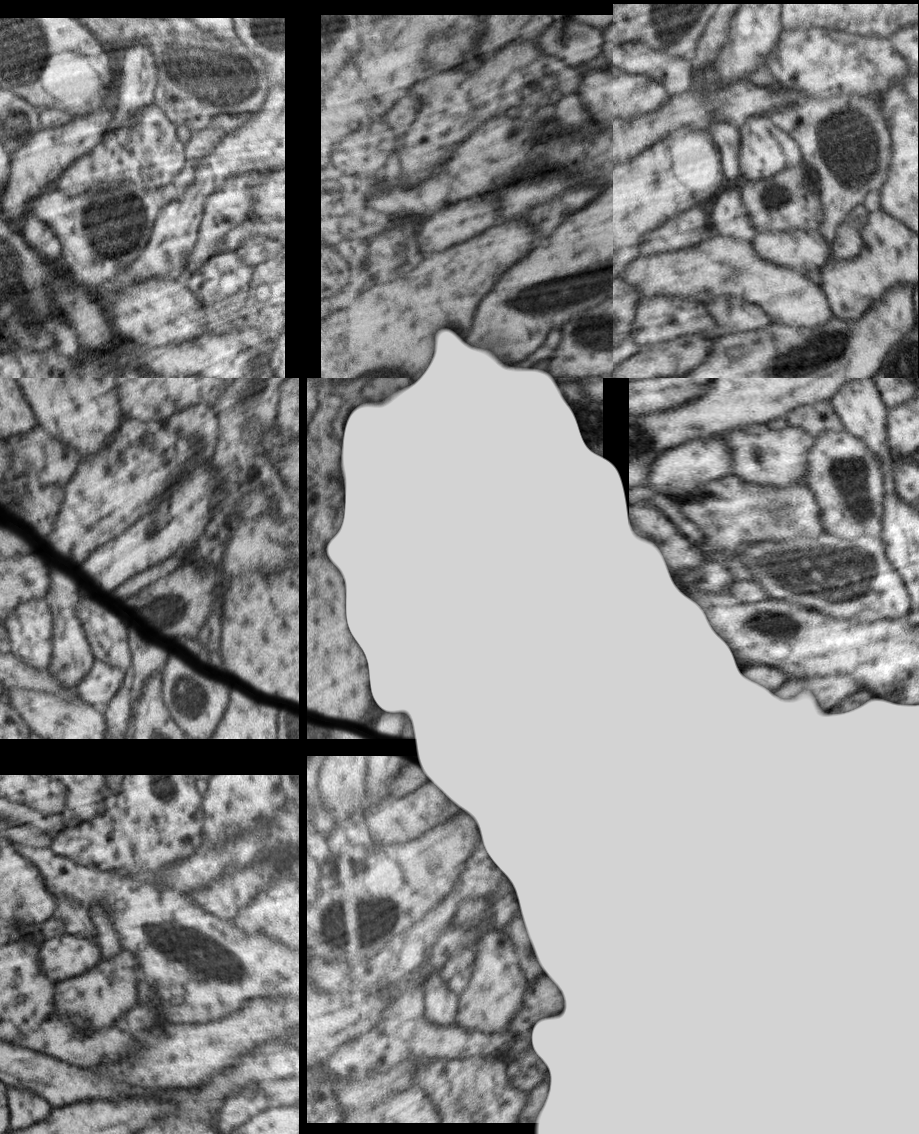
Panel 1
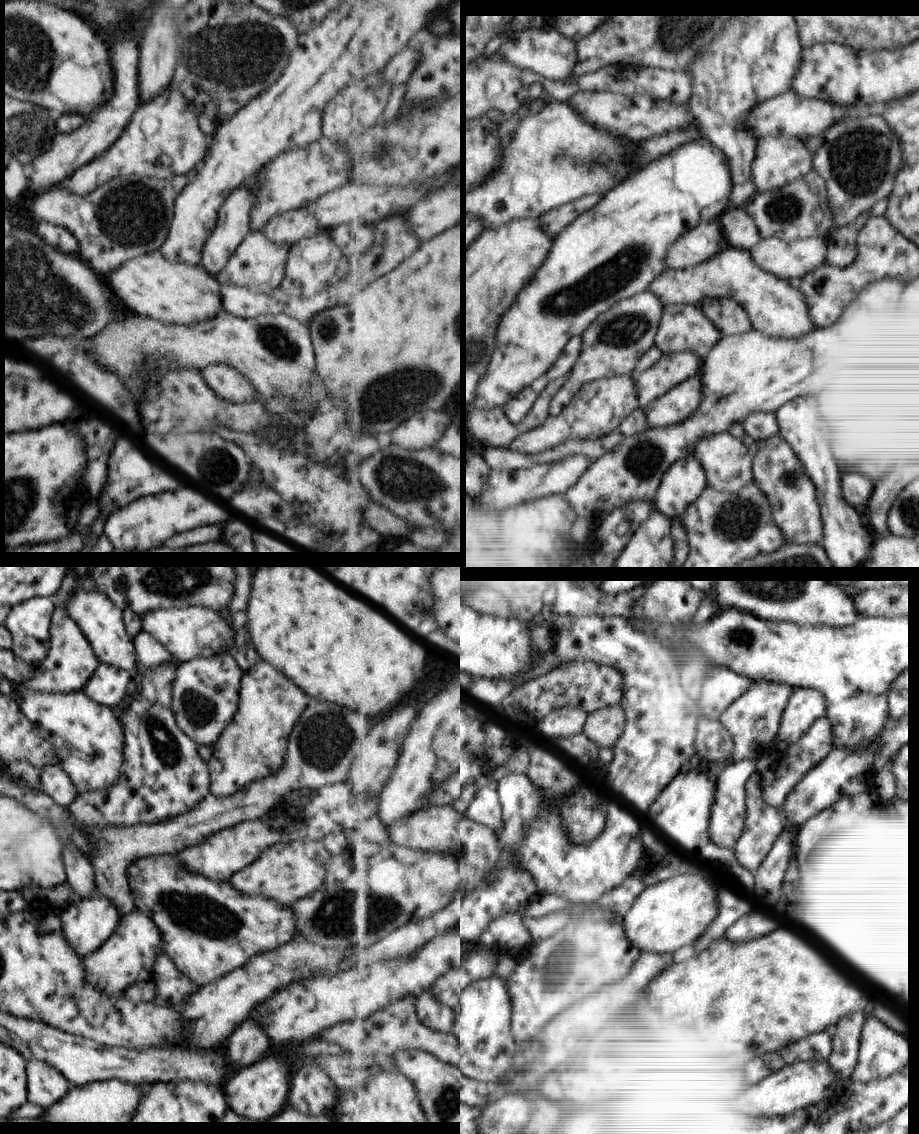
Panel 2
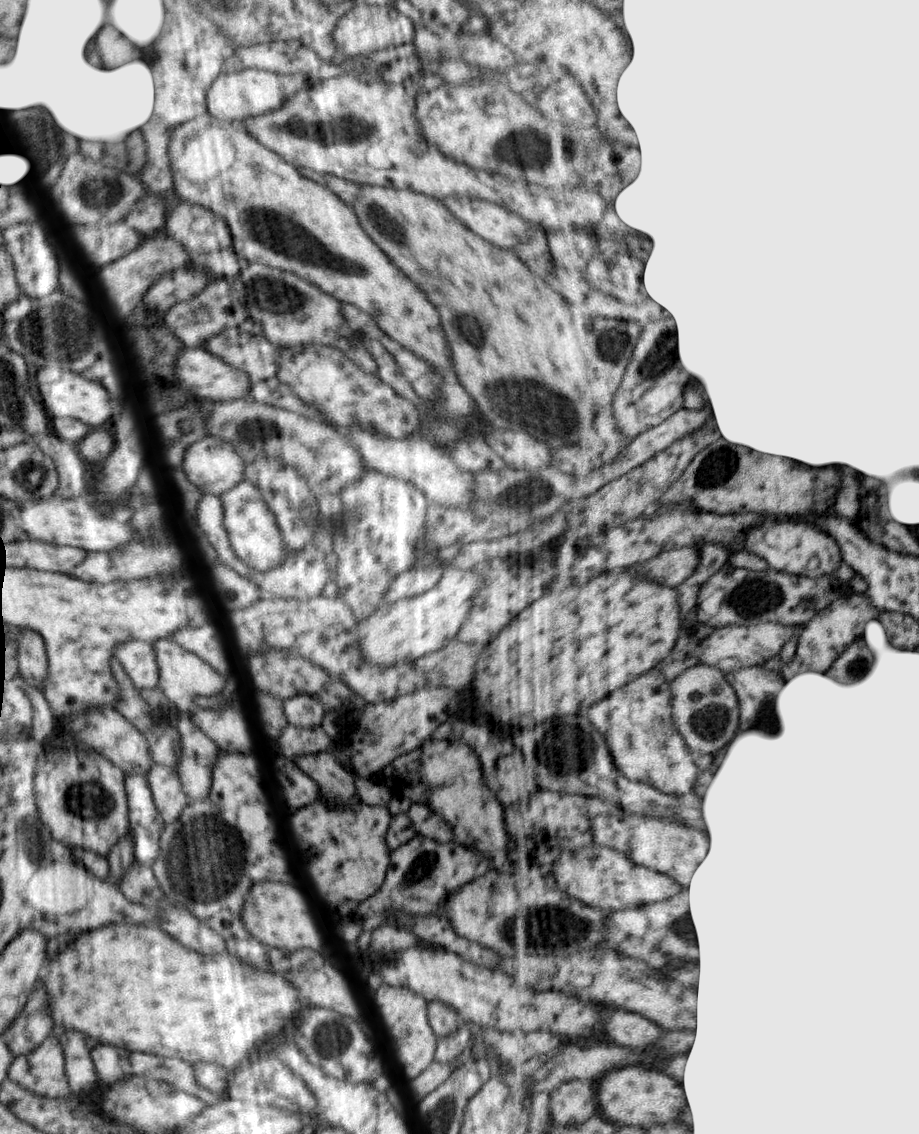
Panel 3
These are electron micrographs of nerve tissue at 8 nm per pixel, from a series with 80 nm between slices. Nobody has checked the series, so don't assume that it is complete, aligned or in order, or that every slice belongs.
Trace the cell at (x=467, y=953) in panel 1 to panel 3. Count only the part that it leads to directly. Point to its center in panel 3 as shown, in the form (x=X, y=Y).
(x=442, y=1022)

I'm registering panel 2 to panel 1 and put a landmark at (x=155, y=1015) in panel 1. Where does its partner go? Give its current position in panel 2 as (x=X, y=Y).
(x=166, y=985)

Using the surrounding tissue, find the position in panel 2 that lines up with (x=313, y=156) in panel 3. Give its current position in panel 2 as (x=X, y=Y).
(x=590, y=180)

